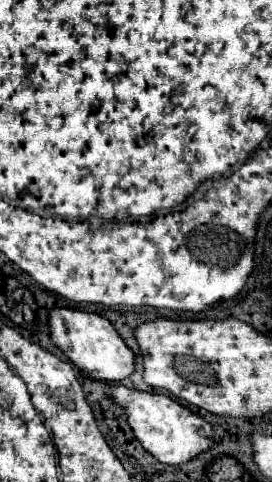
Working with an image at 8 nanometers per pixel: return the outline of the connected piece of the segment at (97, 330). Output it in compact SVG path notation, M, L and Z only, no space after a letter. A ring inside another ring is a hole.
M55 307L49 311L49 337L51 343L61 349L61 353L85 375L91 379L103 379L103 381L115 381L129 377L133 373L133 353L125 345L125 341L119 337L119 333L113 329L113 325L95 313L79 311L79 309L65 309Z

